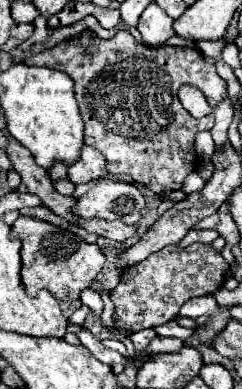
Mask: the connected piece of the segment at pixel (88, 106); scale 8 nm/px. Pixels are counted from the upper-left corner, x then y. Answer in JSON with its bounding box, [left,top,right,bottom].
[24,30,226,194]

